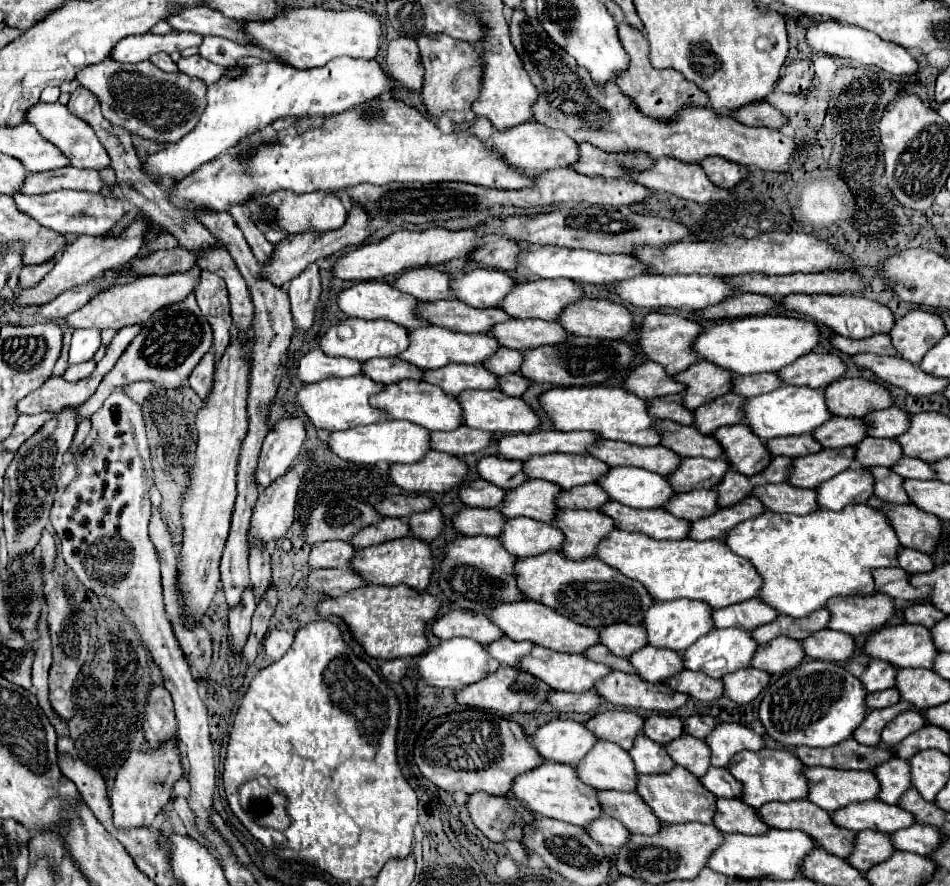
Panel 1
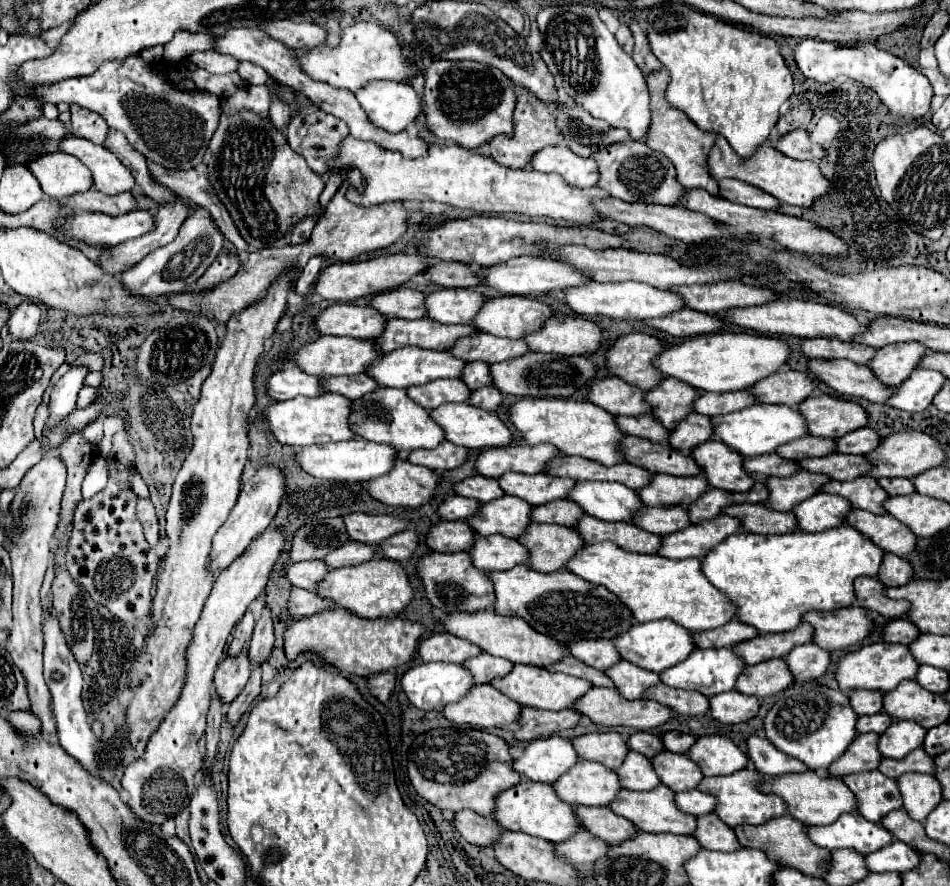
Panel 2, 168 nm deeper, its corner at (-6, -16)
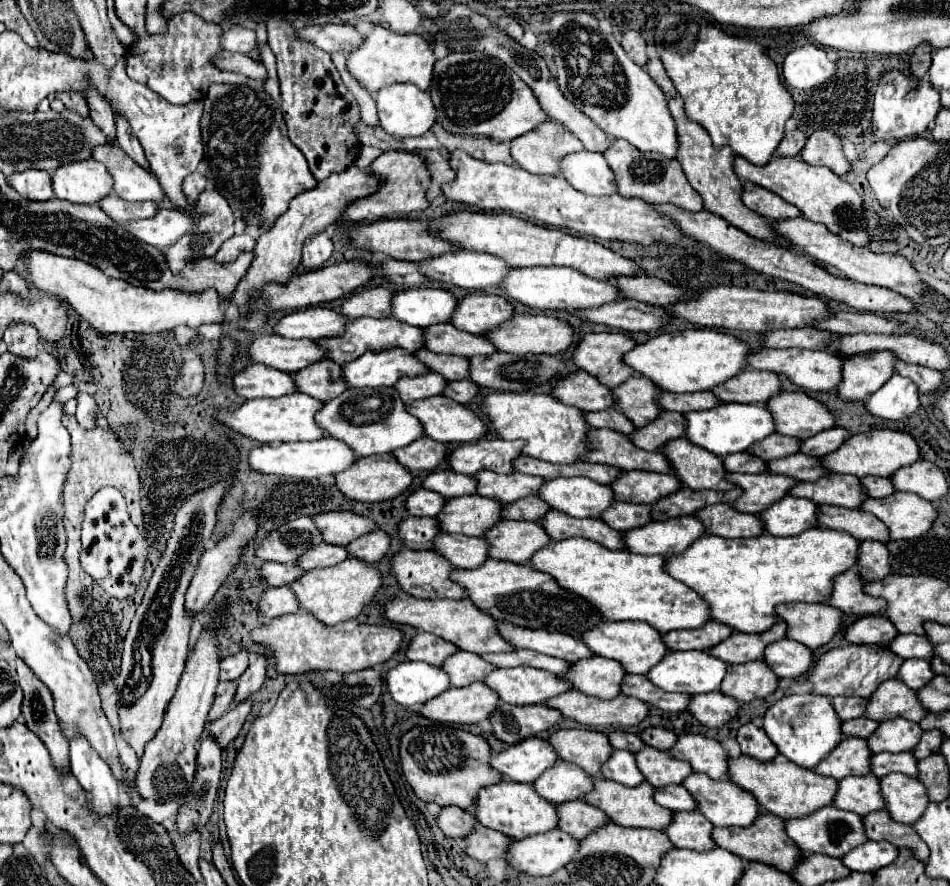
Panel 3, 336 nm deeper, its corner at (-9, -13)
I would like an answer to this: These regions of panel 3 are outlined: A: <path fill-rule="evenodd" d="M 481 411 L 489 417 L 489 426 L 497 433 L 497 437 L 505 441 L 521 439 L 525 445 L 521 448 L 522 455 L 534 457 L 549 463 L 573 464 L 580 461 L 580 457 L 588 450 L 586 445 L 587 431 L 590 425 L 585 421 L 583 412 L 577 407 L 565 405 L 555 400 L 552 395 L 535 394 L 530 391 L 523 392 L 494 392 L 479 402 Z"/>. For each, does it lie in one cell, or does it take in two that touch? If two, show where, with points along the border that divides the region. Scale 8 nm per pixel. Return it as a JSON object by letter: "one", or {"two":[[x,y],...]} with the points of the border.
{"A":"one"}

